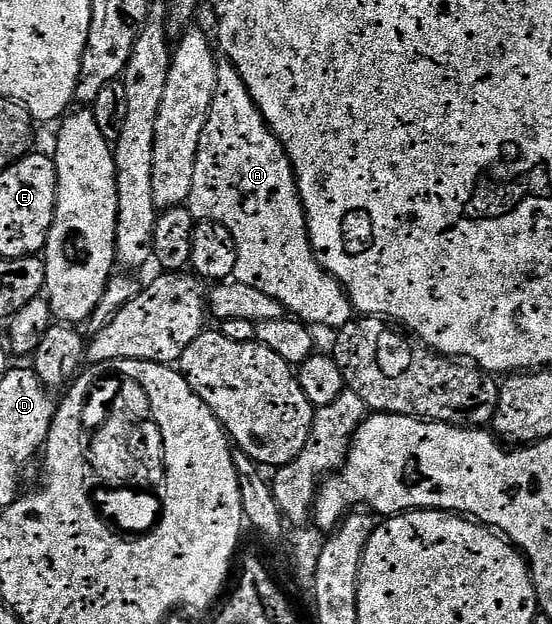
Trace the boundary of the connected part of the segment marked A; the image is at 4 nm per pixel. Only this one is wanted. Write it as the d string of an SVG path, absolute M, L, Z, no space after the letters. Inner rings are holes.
M219 62L217 88L213 92L213 104L201 132L201 144L197 148L197 164L193 168L193 188L185 203L197 220L210 220L229 228L237 244L237 268L234 281L265 292L283 305L288 315L312 328L328 326L337 332L353 321L353 307L347 298L347 291L331 274L324 271L316 258L308 235L307 214L300 200L292 162L277 136L267 126L257 104L249 96L237 68L230 62Z

